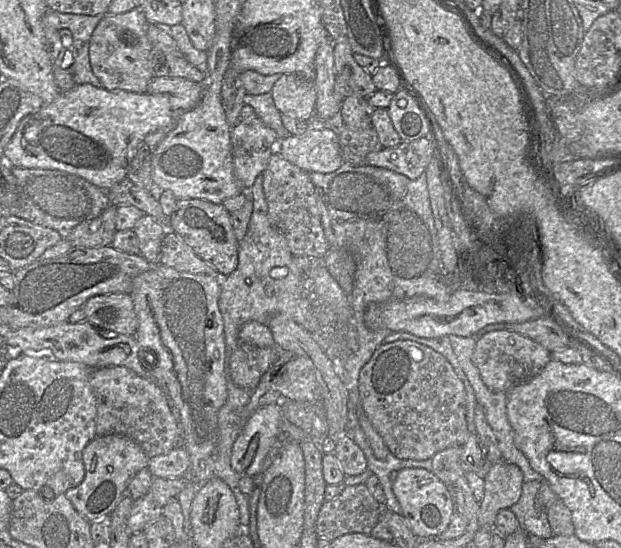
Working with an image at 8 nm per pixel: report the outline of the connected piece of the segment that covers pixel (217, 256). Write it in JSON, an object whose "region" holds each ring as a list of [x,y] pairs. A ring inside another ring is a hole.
{"region":[[[179,199],[175,211],[169,217],[171,232],[179,236],[195,254],[211,265],[220,275],[226,277],[238,266],[238,247],[231,221],[231,214],[221,204],[203,199]]]}

